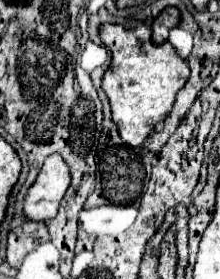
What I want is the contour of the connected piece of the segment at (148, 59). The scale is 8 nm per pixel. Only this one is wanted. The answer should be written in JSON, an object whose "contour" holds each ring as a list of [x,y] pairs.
{"contour":[[[142,21],[130,23],[134,23],[130,29],[112,23],[100,25],[100,39],[112,53],[112,63],[102,77],[102,91],[110,99],[112,121],[118,125],[122,141],[138,147],[154,131],[154,125],[170,113],[176,93],[190,75],[190,67],[168,41],[154,45],[152,31]]]}

